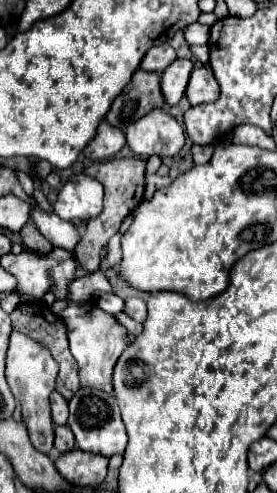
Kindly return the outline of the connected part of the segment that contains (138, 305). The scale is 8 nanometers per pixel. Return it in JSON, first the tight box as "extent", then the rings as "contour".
{"extent":[124,296,146,322],"contour":[[[136,296],[124,298],[124,312],[136,322],[144,322],[146,320],[146,302]]]}

